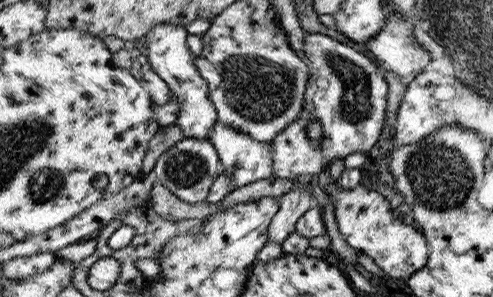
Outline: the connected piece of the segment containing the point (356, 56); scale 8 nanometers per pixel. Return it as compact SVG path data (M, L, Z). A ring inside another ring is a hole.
M319 32L305 33L303 44L304 56L308 60L309 80L306 83L305 104L298 120L290 124L280 135L276 136L270 145L273 146L273 174L271 178L293 179L305 176L309 181L315 182L325 169L335 162L337 158L344 159L345 156L352 153L368 153L376 140L382 134L384 128L384 112L386 112L386 96L388 96L388 84L382 72L378 70L376 64L372 64L370 58L366 58L361 53L342 43L327 34ZM312 120L320 122L322 126L322 141L316 143L310 139L306 133L306 126Z

